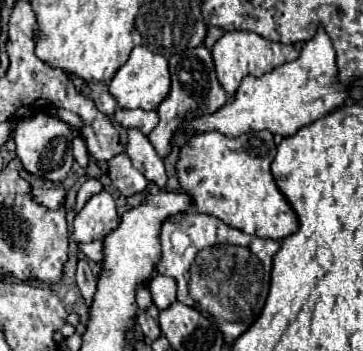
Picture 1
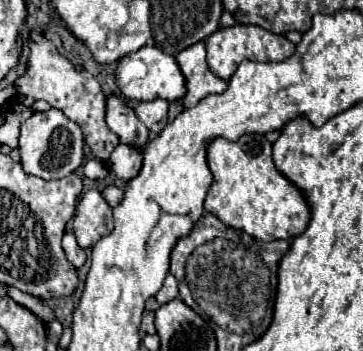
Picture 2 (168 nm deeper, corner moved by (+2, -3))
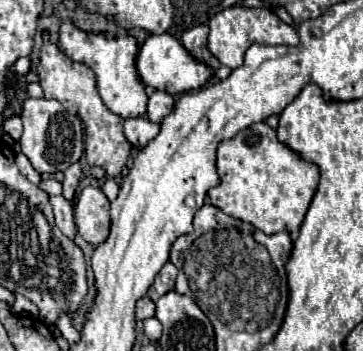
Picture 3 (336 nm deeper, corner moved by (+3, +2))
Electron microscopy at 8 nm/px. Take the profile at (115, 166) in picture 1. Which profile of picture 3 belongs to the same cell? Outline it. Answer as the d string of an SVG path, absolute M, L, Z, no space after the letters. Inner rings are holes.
M146 116L124 120L124 134L134 148L144 148L158 134L158 130L160 130L160 124L150 122Z

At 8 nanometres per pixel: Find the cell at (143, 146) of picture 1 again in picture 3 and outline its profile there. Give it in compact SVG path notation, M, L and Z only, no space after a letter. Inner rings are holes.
M62 20L60 22L60 32L58 32L58 44L62 52L80 62L86 64L88 68L94 70L96 80L98 80L98 92L106 106L120 114L122 118L138 118L144 116L146 104L148 104L148 94L146 86L140 80L140 74L136 70L136 54L138 54L138 42L134 36L110 36L108 32L84 32L80 30L72 20Z

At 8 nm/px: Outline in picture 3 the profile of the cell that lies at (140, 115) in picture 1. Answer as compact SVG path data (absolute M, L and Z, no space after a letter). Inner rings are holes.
M156 90L150 100L148 100L148 110L146 116L152 122L162 122L162 118L166 118L166 114L170 114L174 110L174 98L168 92L160 92Z

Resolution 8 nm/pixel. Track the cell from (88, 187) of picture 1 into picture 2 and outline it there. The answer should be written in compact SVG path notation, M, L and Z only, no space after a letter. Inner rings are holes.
M115 185L105 187L105 189L101 191L101 195L105 197L105 201L107 201L111 207L117 207L117 205L123 201L123 189L119 189L119 187L115 187Z

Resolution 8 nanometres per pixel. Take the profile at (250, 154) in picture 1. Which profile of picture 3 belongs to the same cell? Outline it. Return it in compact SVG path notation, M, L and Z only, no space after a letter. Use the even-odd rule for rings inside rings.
M258 122L238 132L234 138L224 140L218 146L216 166L220 184L208 190L208 198L216 208L256 226L264 234L276 234L282 230L292 236L298 234L316 192L320 170L316 164L306 162L298 152L282 144L274 128L266 122Z

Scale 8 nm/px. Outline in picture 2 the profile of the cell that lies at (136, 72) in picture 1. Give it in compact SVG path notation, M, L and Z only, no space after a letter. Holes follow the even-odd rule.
M141 47L135 53L125 55L115 71L115 81L119 87L119 93L127 101L153 101L153 99L165 99L165 101L177 101L181 99L185 87L183 87L183 75L175 63L175 59L157 47Z

